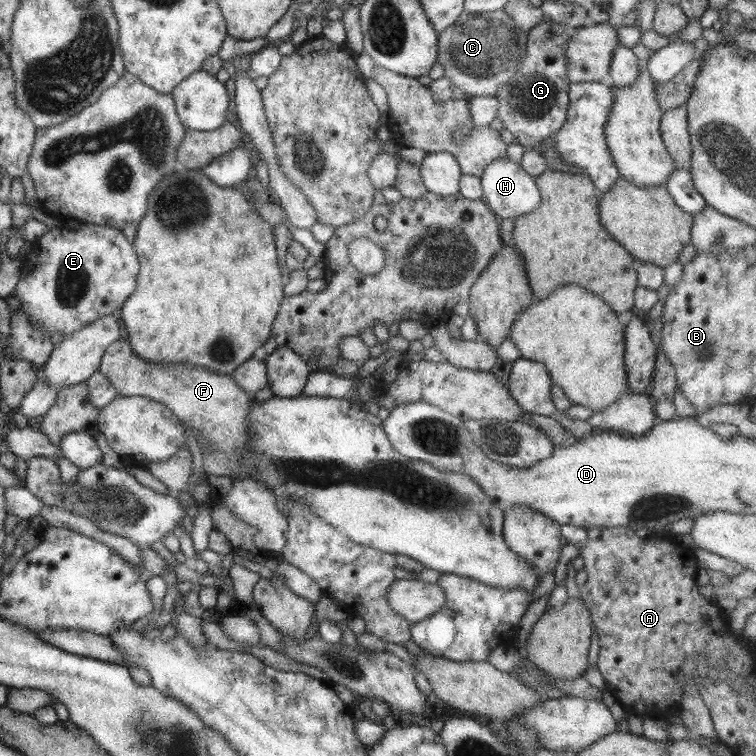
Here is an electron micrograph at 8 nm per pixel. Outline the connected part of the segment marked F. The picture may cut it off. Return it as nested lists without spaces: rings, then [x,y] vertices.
[[[122,338],[106,346],[98,371],[115,387],[117,395],[145,397],[156,403],[161,402],[165,408],[171,410],[171,414],[174,414],[178,422],[191,428],[193,432],[199,432],[199,436],[209,446],[209,451],[205,449],[202,454],[202,468],[206,475],[230,477],[231,474],[239,472],[239,452],[247,446],[247,440],[249,440],[245,428],[248,427],[247,412],[249,412],[251,396],[245,394],[230,375],[219,375],[205,367],[191,367],[183,364],[161,364],[158,367],[153,362],[141,360],[131,350],[129,342]]]

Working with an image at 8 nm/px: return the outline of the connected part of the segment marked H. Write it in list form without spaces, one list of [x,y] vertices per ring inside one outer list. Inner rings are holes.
[[[507,158],[493,160],[479,176],[482,187],[482,201],[499,220],[515,218],[533,212],[539,206],[539,191],[535,178],[528,176],[517,161]]]

